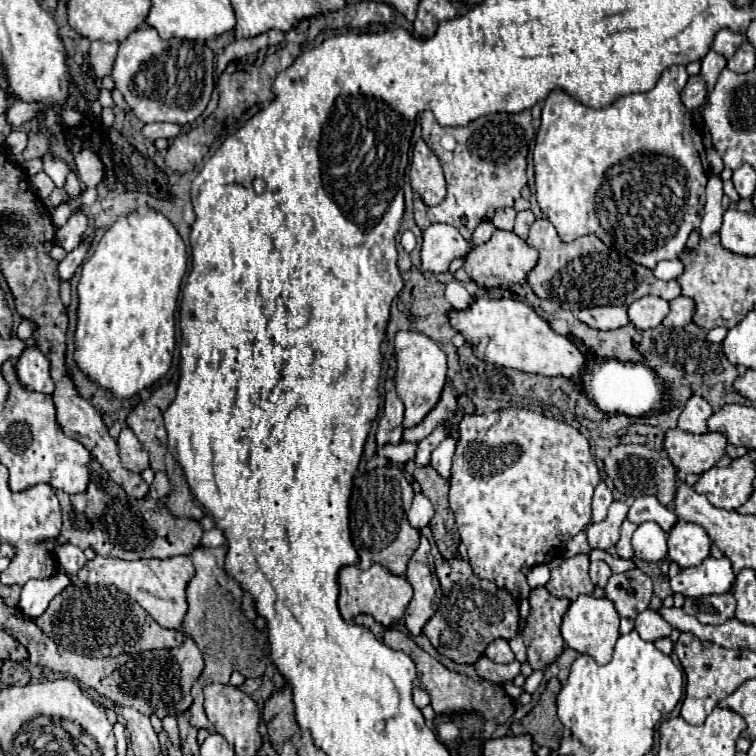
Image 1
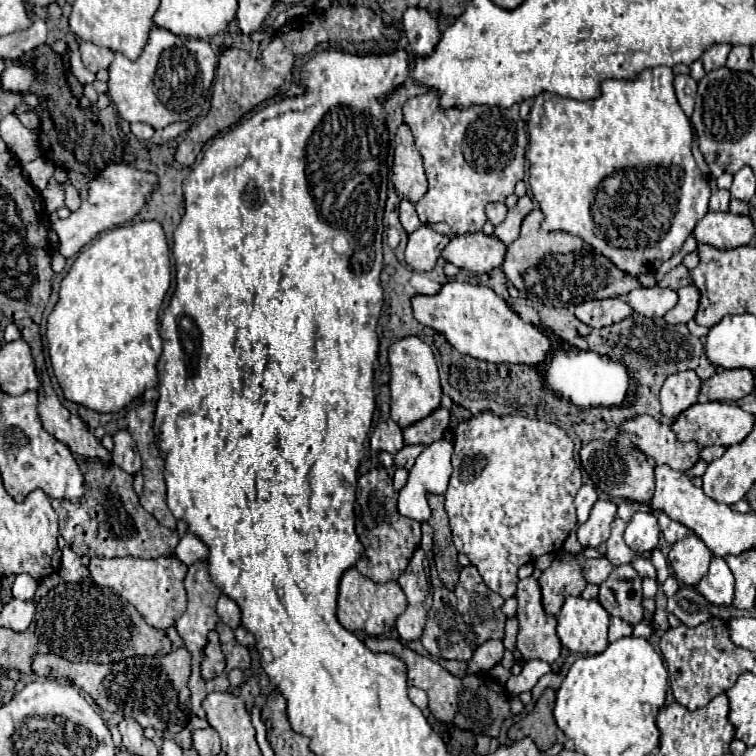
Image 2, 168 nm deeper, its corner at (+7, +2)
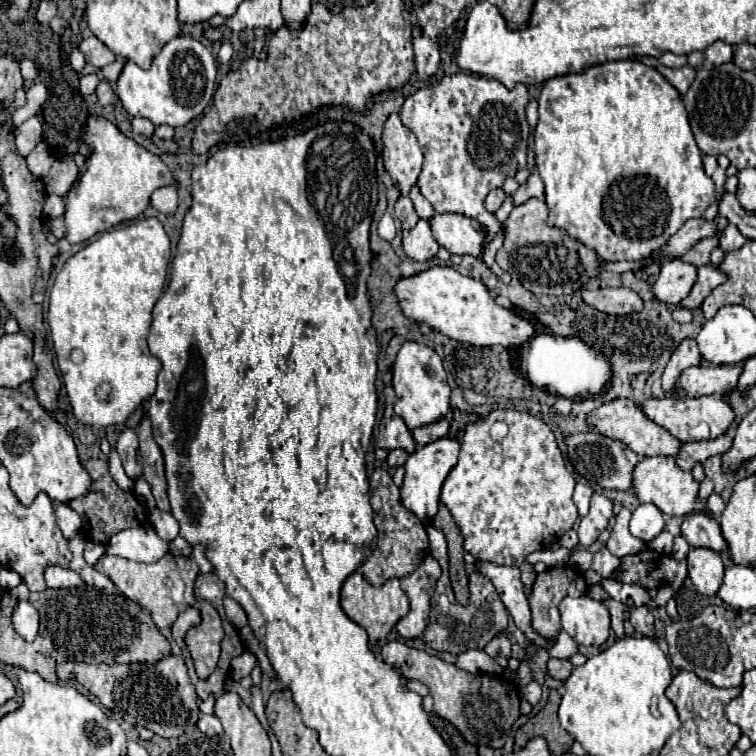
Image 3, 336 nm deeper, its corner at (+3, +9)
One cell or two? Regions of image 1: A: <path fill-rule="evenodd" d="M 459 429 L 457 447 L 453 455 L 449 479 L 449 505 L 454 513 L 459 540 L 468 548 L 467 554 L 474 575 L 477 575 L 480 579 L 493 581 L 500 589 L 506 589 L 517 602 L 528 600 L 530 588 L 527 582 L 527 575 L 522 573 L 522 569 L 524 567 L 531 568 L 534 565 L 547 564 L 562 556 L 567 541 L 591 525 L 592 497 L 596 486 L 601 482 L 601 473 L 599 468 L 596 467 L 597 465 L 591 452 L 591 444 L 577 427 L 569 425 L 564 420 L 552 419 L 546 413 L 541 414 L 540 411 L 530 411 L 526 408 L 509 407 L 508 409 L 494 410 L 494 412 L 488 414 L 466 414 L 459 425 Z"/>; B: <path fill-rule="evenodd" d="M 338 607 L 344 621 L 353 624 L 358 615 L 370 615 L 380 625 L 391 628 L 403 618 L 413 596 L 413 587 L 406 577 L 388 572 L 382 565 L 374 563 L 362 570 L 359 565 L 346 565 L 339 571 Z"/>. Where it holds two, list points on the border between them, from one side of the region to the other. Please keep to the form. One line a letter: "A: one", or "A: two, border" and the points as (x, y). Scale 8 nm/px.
A: one
B: one

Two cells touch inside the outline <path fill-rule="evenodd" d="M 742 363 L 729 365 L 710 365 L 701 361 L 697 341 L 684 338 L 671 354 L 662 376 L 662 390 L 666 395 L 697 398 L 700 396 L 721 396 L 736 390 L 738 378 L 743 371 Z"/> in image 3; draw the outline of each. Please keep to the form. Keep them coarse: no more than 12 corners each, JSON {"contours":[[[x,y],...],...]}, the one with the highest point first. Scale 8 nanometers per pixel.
{"contours":[[[684,338],[671,354],[662,390],[675,394],[679,375],[702,365],[697,341]],[[742,363],[687,368],[677,396],[721,396],[736,390]]]}

